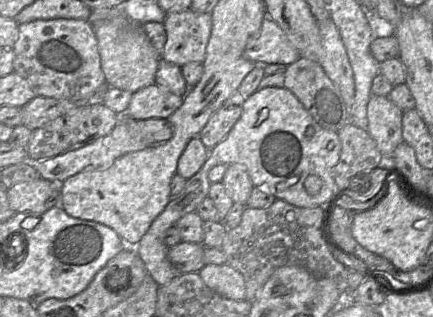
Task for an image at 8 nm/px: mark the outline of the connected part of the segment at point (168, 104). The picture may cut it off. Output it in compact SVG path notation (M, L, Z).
M151 84L151 85L147 86L147 87L144 87L142 89L134 92L132 94L132 97L131 97L131 100L130 100L130 103L129 103L129 106L128 106L128 109L127 109L126 113L124 115L119 115L119 116L120 117L121 116L127 116L127 117L130 117L130 118L135 119L135 120L167 119L170 115L172 115L182 105L183 99L184 99L184 96L180 96L180 95L174 94L172 92L169 92L167 90L164 90L163 88L159 87L156 84Z

